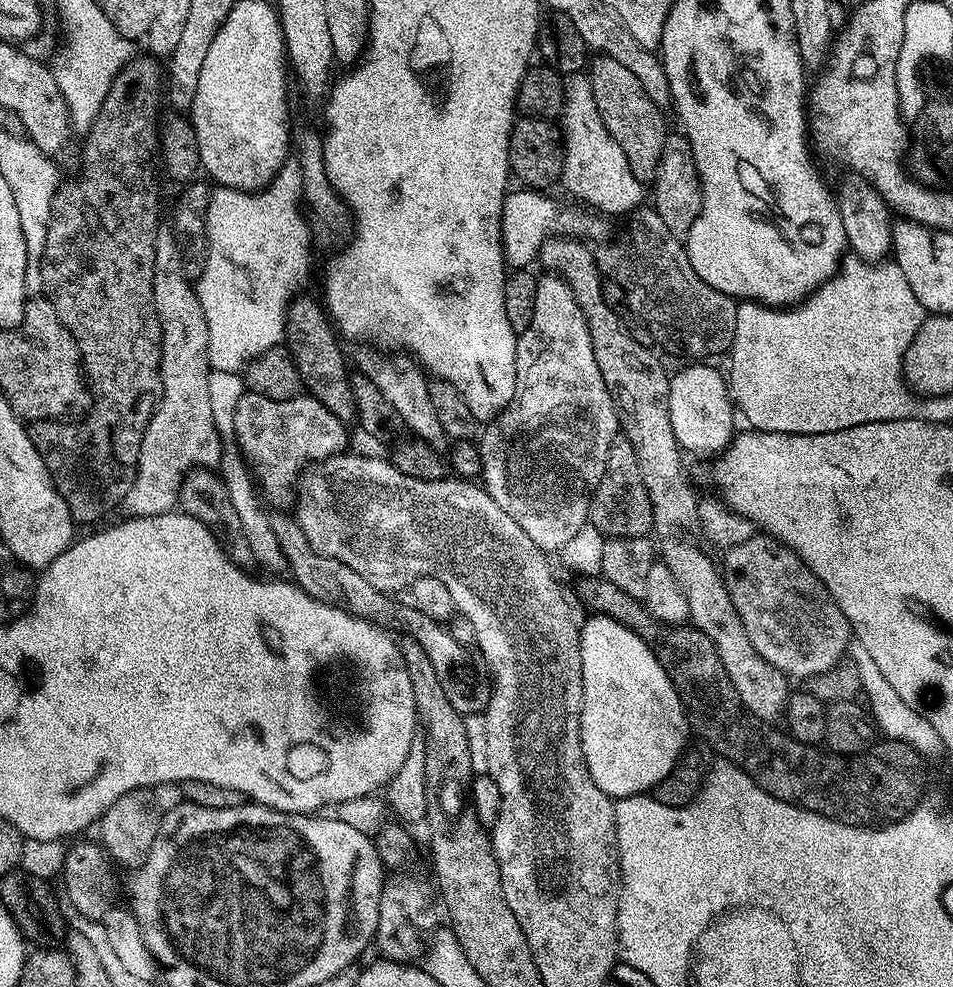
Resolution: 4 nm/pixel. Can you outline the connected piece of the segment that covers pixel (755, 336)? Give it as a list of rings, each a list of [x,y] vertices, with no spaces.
[[[855,254],[845,255],[840,262],[839,270],[805,300],[800,301],[798,306],[789,306],[785,309],[774,308],[757,304],[755,300],[737,303],[734,342],[730,349],[732,361],[728,364],[728,372],[726,368],[728,391],[732,397],[735,411],[739,415],[740,412],[744,415],[744,420],[748,423],[745,425],[749,429],[758,432],[773,432],[774,434],[802,434],[803,436],[850,430],[850,426],[862,426],[870,422],[918,420],[920,403],[924,397],[917,396],[904,380],[904,355],[910,342],[914,342],[914,334],[918,334],[925,315],[922,302],[918,302],[914,290],[910,290],[910,282],[906,282],[906,274],[902,274],[902,270],[895,262],[873,262],[864,260]]]

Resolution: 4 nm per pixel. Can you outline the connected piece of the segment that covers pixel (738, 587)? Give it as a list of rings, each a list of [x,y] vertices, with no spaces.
[[[779,542],[756,543],[723,549],[722,571],[730,602],[734,602],[738,618],[742,618],[754,650],[793,681],[807,682],[842,659],[840,607],[826,590],[822,578],[790,546]]]

